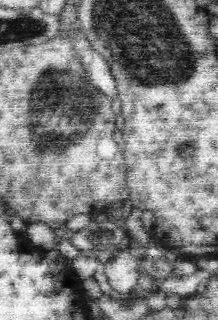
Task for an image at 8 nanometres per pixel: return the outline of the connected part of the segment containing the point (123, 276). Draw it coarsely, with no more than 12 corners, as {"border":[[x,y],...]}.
{"border":[[130,252],[103,268],[114,291],[132,292],[139,270]]}

